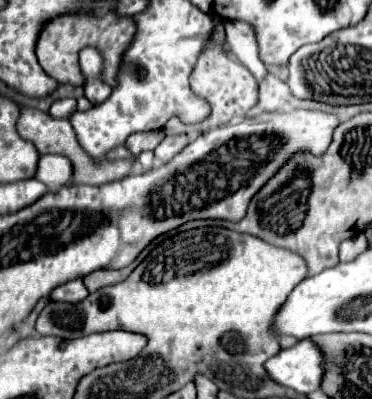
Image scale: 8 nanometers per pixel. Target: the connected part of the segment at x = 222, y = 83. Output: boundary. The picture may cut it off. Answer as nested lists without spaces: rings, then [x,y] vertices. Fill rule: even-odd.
[[[215,18],[215,26],[217,32],[213,36],[213,42],[207,50],[203,50],[201,60],[197,60],[197,66],[191,72],[191,90],[199,96],[203,96],[211,108],[213,114],[207,122],[201,124],[201,130],[219,126],[219,124],[227,124],[231,122],[231,118],[243,118],[255,104],[257,104],[257,80],[253,78],[253,74],[237,60],[229,58],[227,52],[223,52],[223,44],[225,44],[225,30],[223,30],[223,22],[219,18]]]

